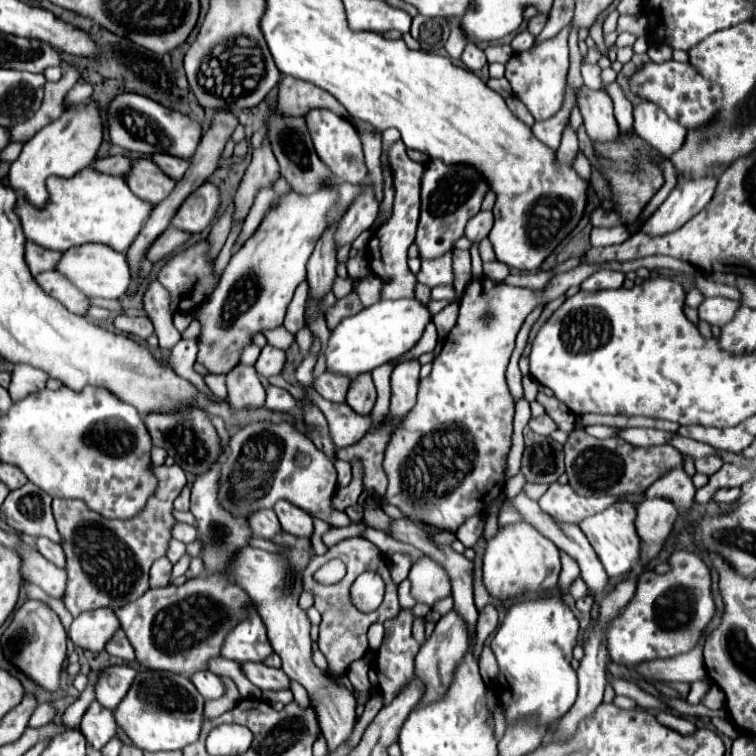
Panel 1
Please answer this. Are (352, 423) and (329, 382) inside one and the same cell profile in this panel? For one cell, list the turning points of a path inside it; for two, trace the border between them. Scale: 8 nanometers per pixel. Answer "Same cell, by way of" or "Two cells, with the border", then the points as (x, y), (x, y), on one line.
Two cells, with the border (312, 387), (316, 389), (316, 392), (318, 392), (318, 394), (321, 394), (326, 400), (330, 400), (330, 402), (344, 403), (346, 401)

